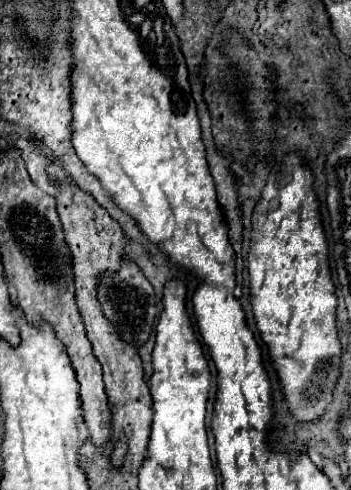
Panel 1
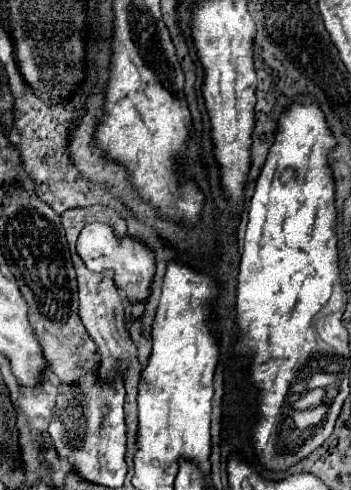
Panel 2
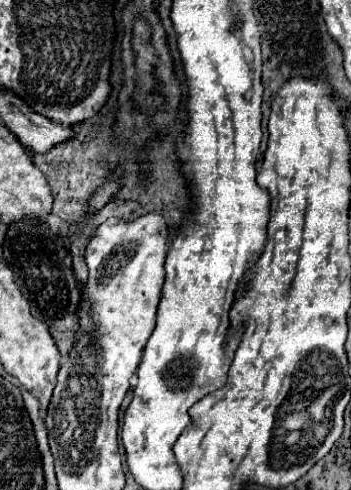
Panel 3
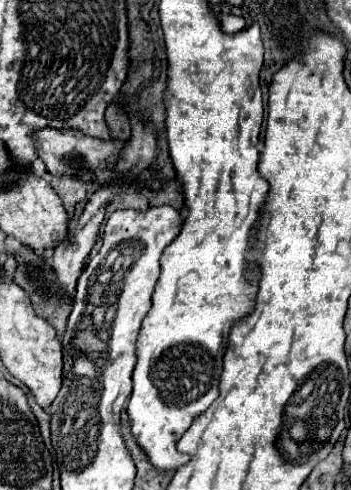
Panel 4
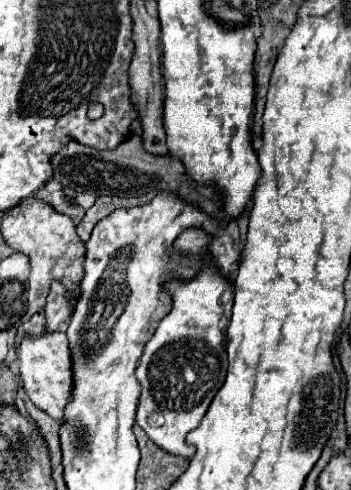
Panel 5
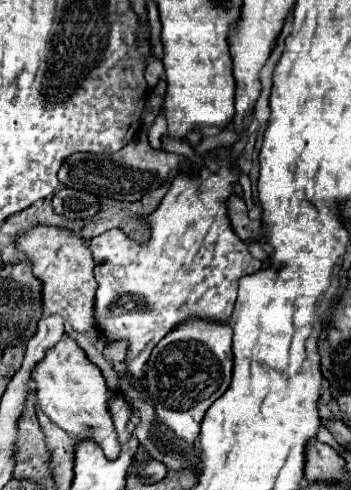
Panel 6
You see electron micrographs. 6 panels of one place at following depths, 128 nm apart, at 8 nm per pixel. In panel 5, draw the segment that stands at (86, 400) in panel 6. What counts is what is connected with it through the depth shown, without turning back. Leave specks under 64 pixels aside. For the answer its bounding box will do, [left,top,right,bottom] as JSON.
[16,332,72,420]

